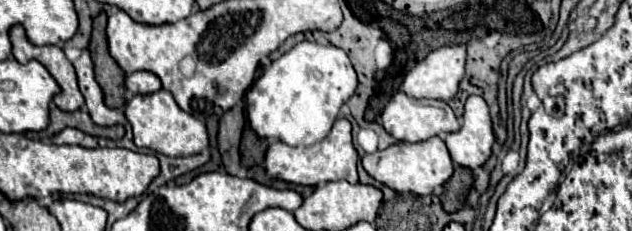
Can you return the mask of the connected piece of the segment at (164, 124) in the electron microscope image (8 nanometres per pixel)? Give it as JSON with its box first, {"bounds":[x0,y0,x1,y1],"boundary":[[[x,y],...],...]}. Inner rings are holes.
{"bounds":[125,89,209,157],"boundary":[[[165,89],[155,91],[151,95],[135,95],[125,105],[125,115],[133,127],[135,145],[147,147],[151,151],[163,153],[167,157],[187,157],[197,155],[201,149],[209,145],[209,135],[205,123],[185,113],[173,99],[173,95]]]}

